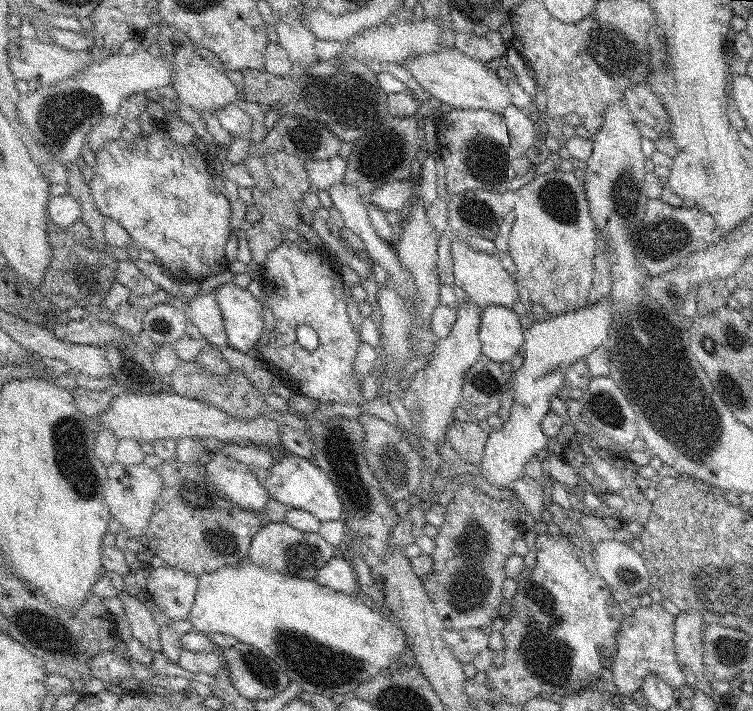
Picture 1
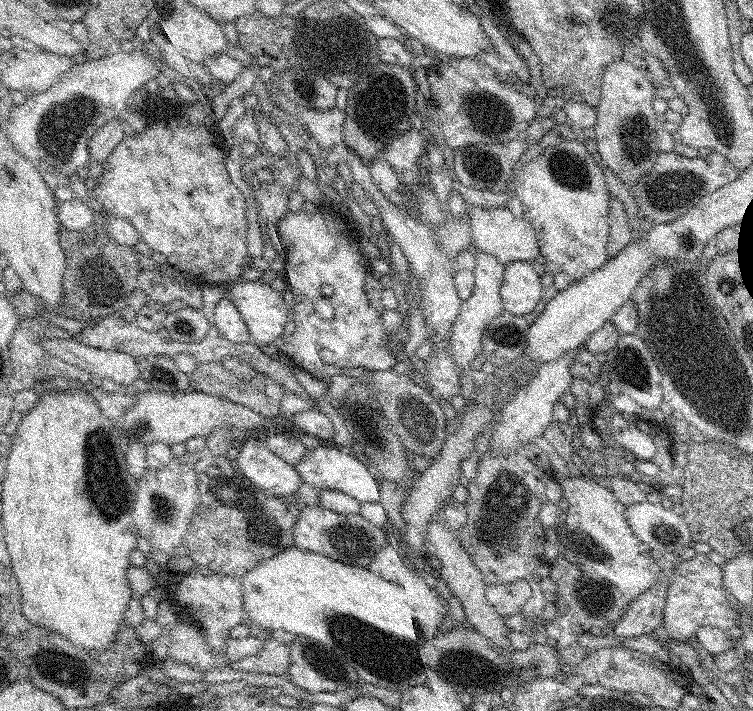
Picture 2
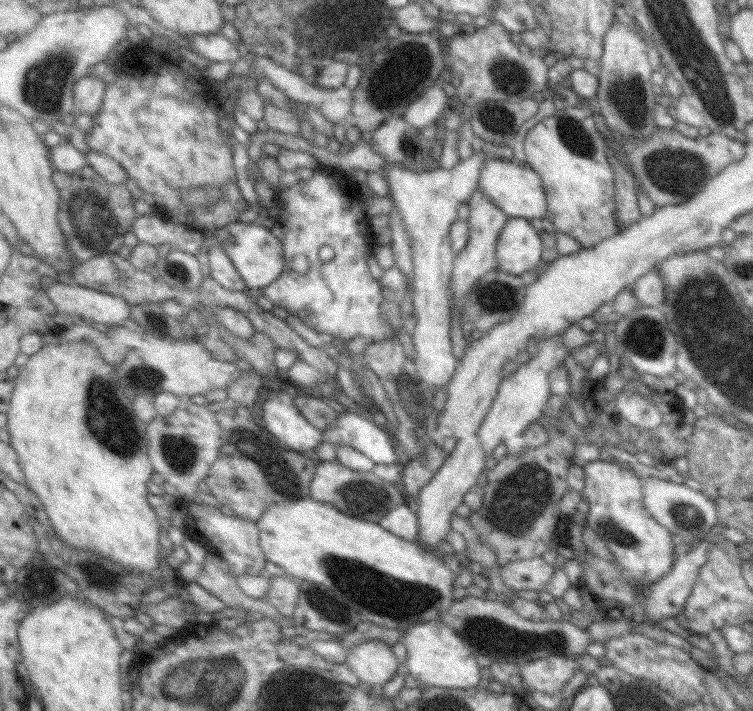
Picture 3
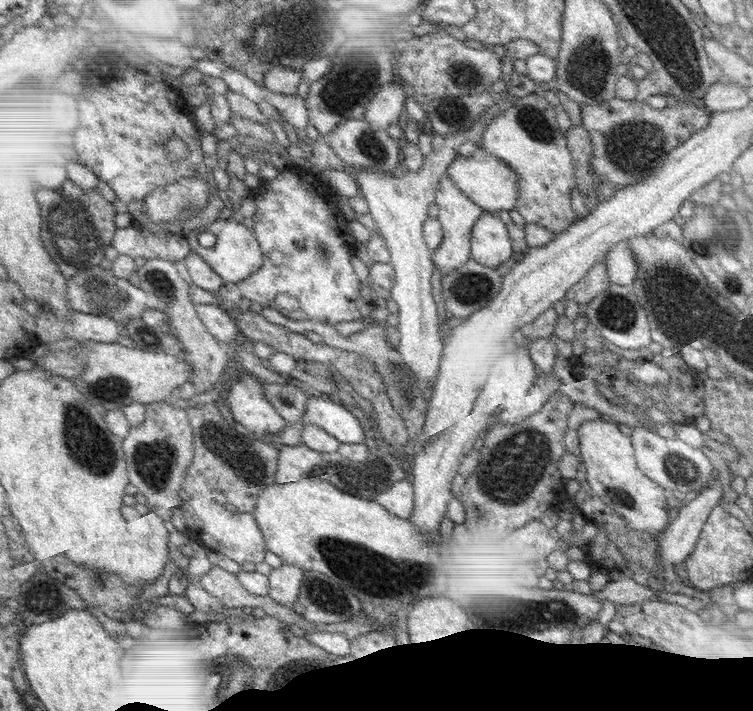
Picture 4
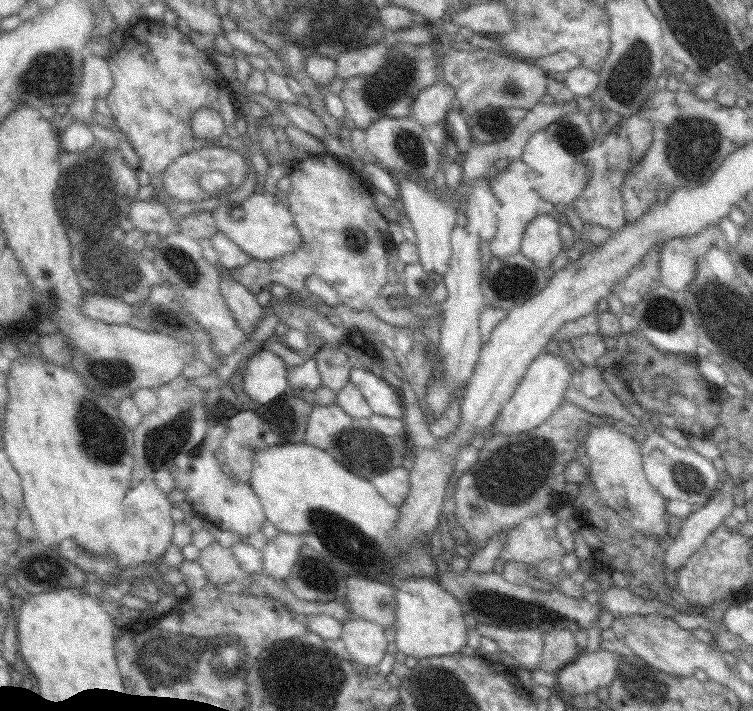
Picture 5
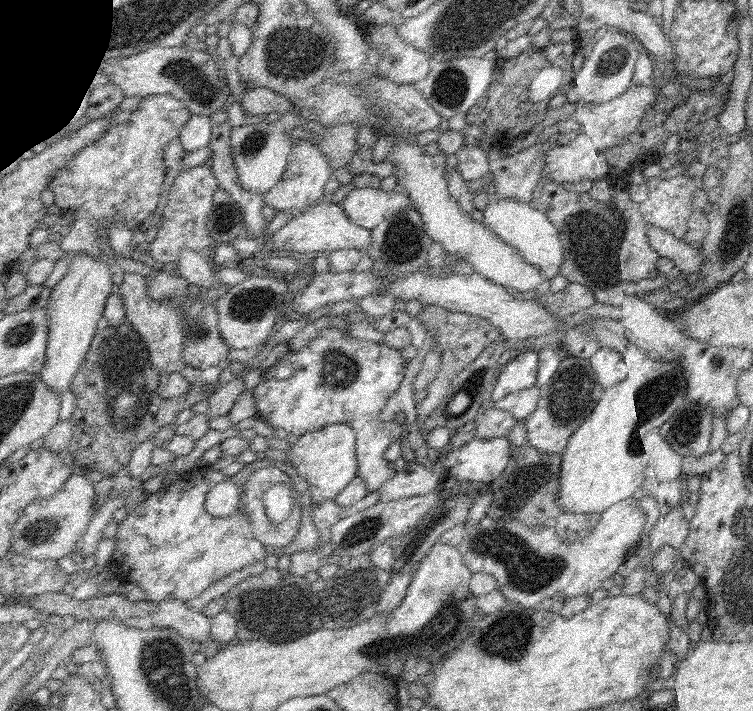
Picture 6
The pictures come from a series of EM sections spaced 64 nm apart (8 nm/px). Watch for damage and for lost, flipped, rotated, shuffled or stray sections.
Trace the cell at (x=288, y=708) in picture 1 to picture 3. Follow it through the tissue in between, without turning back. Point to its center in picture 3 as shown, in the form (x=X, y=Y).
(x=373, y=664)

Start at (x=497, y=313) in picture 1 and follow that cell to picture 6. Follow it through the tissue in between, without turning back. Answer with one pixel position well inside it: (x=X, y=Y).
(x=367, y=209)

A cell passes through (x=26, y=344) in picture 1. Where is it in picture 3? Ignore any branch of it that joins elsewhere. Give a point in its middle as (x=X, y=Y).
(x=73, y=300)

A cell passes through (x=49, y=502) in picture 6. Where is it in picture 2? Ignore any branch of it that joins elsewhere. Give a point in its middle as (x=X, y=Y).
(x=191, y=33)

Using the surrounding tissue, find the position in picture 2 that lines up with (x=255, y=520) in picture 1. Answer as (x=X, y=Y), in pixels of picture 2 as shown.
(x=290, y=509)

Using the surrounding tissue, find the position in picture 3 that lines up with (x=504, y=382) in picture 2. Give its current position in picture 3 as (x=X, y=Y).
(x=497, y=353)

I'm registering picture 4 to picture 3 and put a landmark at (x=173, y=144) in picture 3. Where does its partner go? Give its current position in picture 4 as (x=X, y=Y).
(x=145, y=152)

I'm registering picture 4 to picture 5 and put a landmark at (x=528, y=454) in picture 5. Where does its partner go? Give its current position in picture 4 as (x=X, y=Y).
(x=525, y=451)

